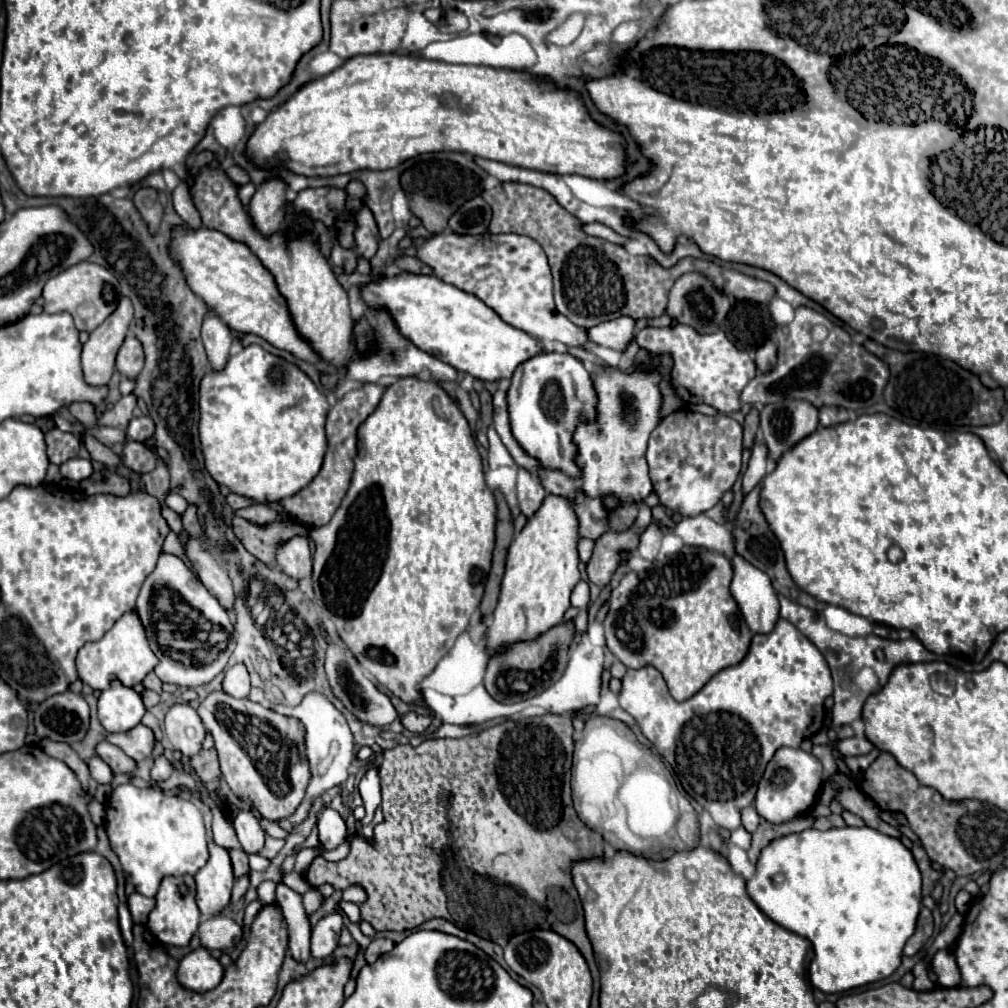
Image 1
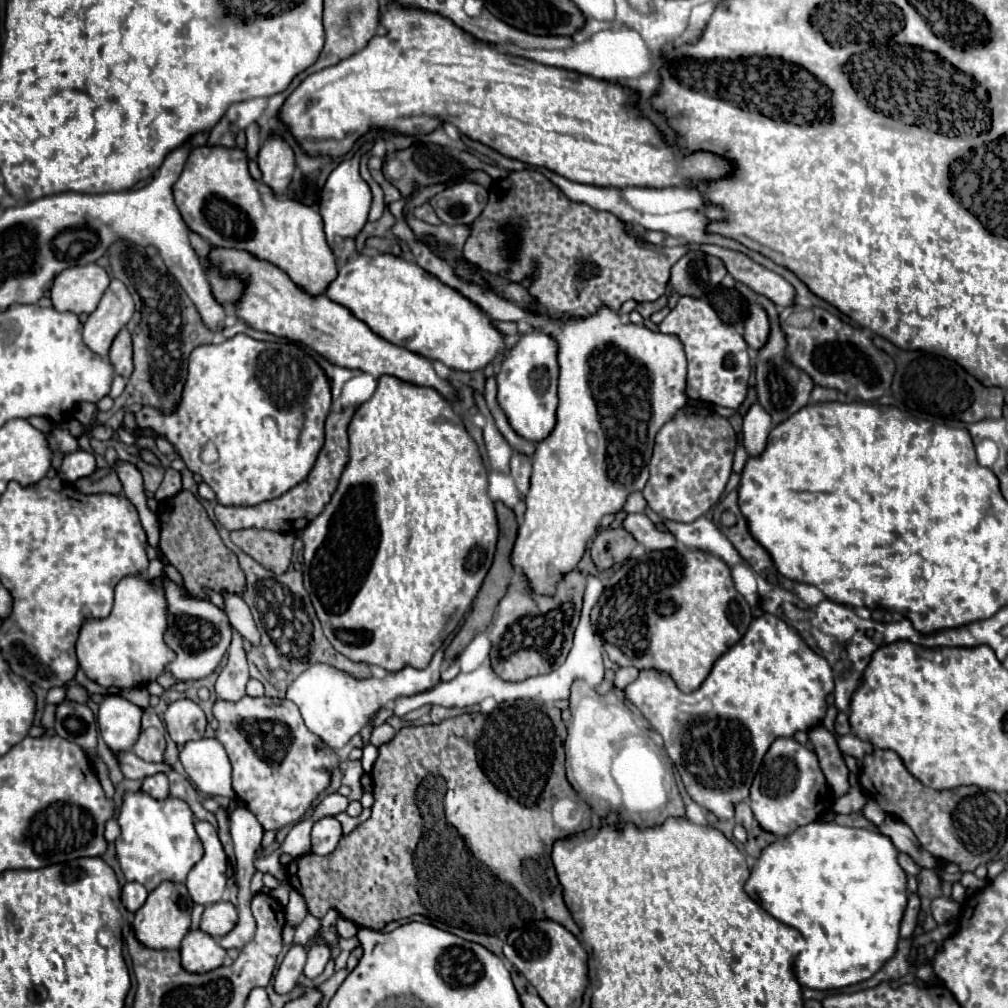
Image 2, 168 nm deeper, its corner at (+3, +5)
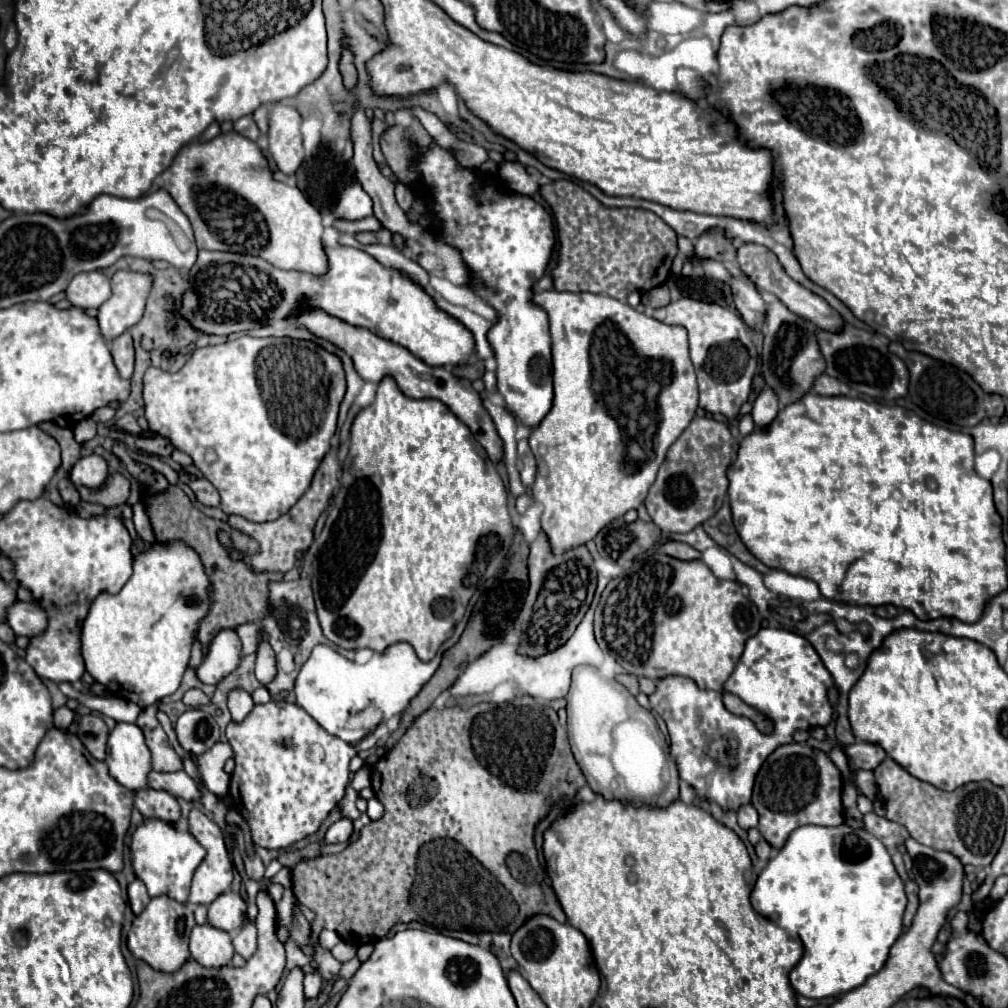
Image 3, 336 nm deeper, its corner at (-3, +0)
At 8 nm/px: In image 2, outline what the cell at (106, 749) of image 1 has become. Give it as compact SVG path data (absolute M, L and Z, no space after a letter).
M125 751L125 753L119 753L119 765L121 765L121 771L127 779L145 779L149 775L155 775L155 773L169 773L173 767L167 765L167 763L147 763L143 759L139 759L133 751Z

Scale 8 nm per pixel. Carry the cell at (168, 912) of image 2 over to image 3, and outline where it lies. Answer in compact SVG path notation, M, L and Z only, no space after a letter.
M167 894L151 898L147 908L133 920L131 932L127 934L127 946L135 958L145 960L149 966L161 972L175 972L189 958L189 932L195 926L193 910Z

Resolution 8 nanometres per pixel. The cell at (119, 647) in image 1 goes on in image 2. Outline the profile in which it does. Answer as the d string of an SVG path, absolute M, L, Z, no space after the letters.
M129 575L123 577L115 587L115 605L105 619L93 619L89 617L79 633L77 641L77 657L79 665L85 671L85 675L99 683L101 687L117 687L117 689L135 689L135 687L147 687L151 681L157 681L157 677L165 671L167 663L175 659L175 653L167 647L163 635L167 629L167 599L163 599L163 585L157 579L147 579L143 575Z

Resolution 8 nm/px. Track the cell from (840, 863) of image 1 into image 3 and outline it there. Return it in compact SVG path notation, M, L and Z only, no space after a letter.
M847 824L835 828L801 826L759 874L751 892L751 904L761 916L773 920L783 930L799 934L805 954L791 970L789 980L797 994L821 1000L861 986L871 974L883 968L891 946L903 934L907 896L887 848L875 836L865 830L853 830Z

